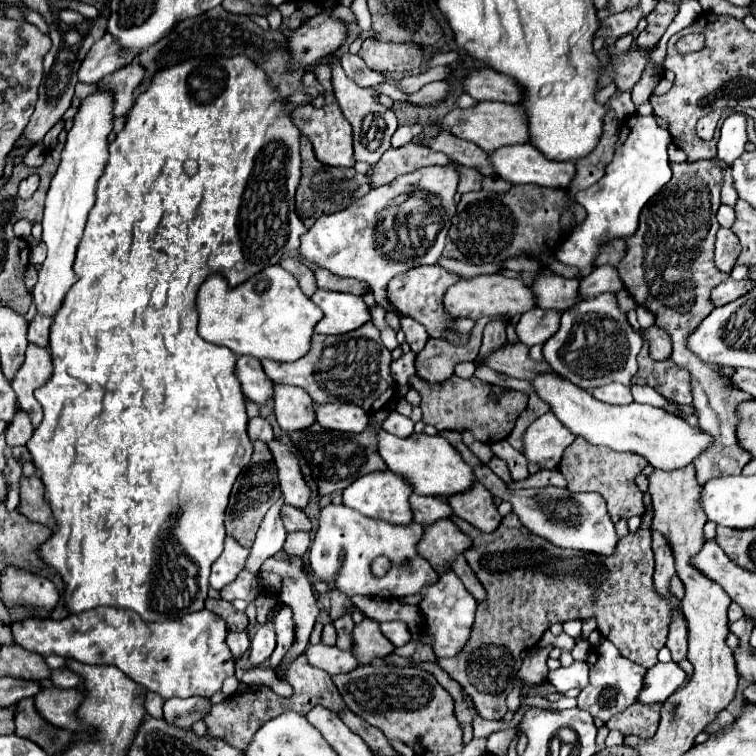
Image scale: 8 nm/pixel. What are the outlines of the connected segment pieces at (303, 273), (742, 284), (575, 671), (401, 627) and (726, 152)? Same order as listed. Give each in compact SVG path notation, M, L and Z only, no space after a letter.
M282 259L280 265L282 265L288 273L292 273L292 275L296 277L296 281L298 281L298 285L300 285L300 289L304 291L306 297L312 297L312 295L314 295L314 291L318 289L318 285L316 285L314 271L312 271L310 267L306 267L302 261L296 261L296 259Z
M728 277L726 281L722 281L714 291L712 291L712 301L716 307L720 305L726 305L734 299L738 299L740 295L746 295L750 289L754 287L752 279L742 279L742 281L734 281L732 277Z
M574 661L570 667L560 667L556 671L550 671L548 681L560 693L566 693L572 687L584 689L588 685L588 663L586 661Z
M388 621L388 623L382 623L380 627L382 627L382 633L384 633L396 647L402 647L402 645L406 645L406 643L412 639L412 635L410 635L410 631L408 631L408 625L402 623L402 621Z
M732 113L726 117L720 129L720 141L718 141L718 159L724 163L732 163L740 153L744 153L746 145L746 119L742 113Z

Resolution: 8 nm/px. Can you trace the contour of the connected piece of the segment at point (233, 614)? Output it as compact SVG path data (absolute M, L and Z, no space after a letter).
M206 599L206 609L210 609L212 613L220 615L226 623L228 623L228 631L244 631L248 627L248 617L240 611L236 611L228 601L224 599Z

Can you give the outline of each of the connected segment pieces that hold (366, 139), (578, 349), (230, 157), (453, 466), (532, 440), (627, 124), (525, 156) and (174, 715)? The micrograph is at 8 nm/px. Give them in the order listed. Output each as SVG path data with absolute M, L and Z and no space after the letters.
M334 57L332 59L332 85L334 85L334 95L342 107L342 113L346 115L346 119L350 121L352 129L354 129L354 159L356 161L366 161L370 165L376 165L382 157L382 153L390 147L390 137L398 127L396 115L392 109L384 107L378 97L380 93L376 91L376 87L358 87L352 79L346 77L340 61Z
M602 293L562 313L560 329L544 343L542 355L544 361L564 379L582 389L594 389L614 381L630 385L632 375L638 371L636 355L640 347L642 337L634 333L626 315L620 313L614 295Z
M234 55L234 57L206 57L206 59L186 59L184 63L178 63L174 67L168 67L164 71L158 71L154 77L152 77L152 83L148 85L148 89L136 97L132 109L128 111L128 117L126 117L126 125L124 129L116 135L114 143L110 143L110 157L106 161L106 167L104 167L104 173L102 177L98 179L98 187L96 187L96 205L92 207L92 211L88 213L88 221L86 221L86 229L84 229L84 235L82 235L82 241L78 245L78 255L76 255L76 263L74 263L74 271L78 275L78 281L70 287L66 299L64 299L64 305L62 309L58 311L58 315L54 317L54 323L50 327L50 351L52 351L52 361L54 361L54 375L50 377L50 381L40 387L34 395L38 399L38 403L42 405L44 409L44 421L40 423L40 427L34 431L32 439L28 441L28 449L34 457L34 465L42 471L42 481L46 485L46 499L50 501L50 507L52 507L52 513L58 521L58 527L54 529L54 535L40 547L40 555L42 559L54 567L64 583L66 583L66 607L70 613L78 613L78 611L86 611L86 609L92 609L92 607L100 607L100 605L110 605L110 607L122 607L122 609L134 609L140 613L140 617L144 621L164 621L172 615L186 615L186 613L194 613L194 611L200 611L204 609L204 599L206 599L206 591L208 591L208 575L210 575L210 567L212 563L222 555L224 551L224 513L226 513L226 507L228 507L228 497L230 497L230 489L236 481L236 477L240 475L242 467L246 467L252 459L252 441L248 437L248 415L246 415L246 397L244 393L240 393L240 381L236 379L236 355L226 349L226 347L218 347L218 345L210 345L206 343L196 327L198 327L198 311L196 311L196 295L198 295L198 289L200 285L210 277L210 275L222 275L230 287L236 287L236 285L242 285L244 281L248 281L252 275L260 273L262 269L270 267L270 265L276 265L284 253L288 251L294 251L300 247L300 235L304 235L308 229L304 227L304 223L298 219L296 215L296 207L294 207L294 195L296 195L296 187L300 183L300 129L294 125L292 121L292 111L300 105L308 105L312 103L312 97L304 91L300 93L294 93L290 97L280 97L278 91L270 85L268 81L268 75L256 67L256 63L252 63L252 59L248 57L240 57L240 55Z
M378 431L378 451L382 455L382 459L386 461L388 469L392 469L394 473L400 473L402 477L406 477L410 481L410 485L414 487L416 493L426 495L426 497L452 497L458 493L464 493L468 489L472 489L472 485L476 483L476 475L474 469L462 459L462 455L440 435L422 435L422 433L414 433L406 439L396 437L392 433L386 431Z
M552 411L536 419L524 433L524 455L542 469L554 469L560 463L564 449L574 441L572 435Z
M630 115L624 119L620 127L620 139L614 149L612 161L606 165L604 177L592 187L578 191L576 201L588 211L584 223L574 227L570 237L556 251L556 259L564 265L576 265L580 273L586 277L594 269L594 259L602 241L612 237L632 235L638 227L638 215L648 199L660 191L672 177L670 161L668 161L668 145L672 143L670 131L656 123L654 115Z
M508 145L490 153L496 173L510 183L534 183L540 187L566 189L576 173L572 161L548 161L534 145Z
M196 697L196 699L168 699L164 703L164 717L168 723L174 723L176 727L190 729L194 721L200 721L208 715L210 711L210 701L206 697Z

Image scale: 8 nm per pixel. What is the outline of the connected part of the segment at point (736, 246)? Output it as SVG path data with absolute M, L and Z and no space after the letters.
M718 229L716 235L716 267L730 273L736 265L736 255L740 255L740 241L730 229Z

